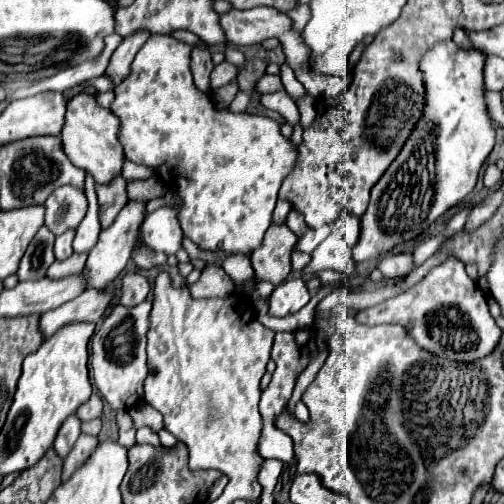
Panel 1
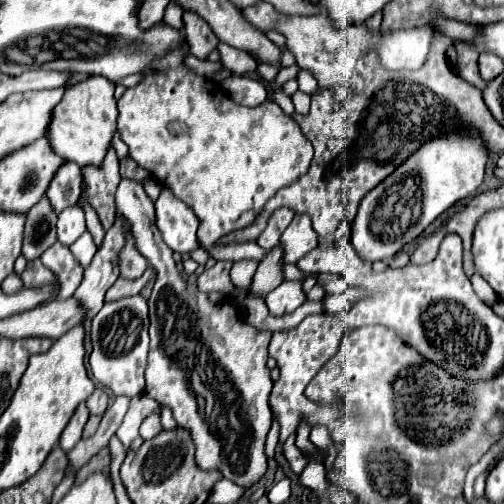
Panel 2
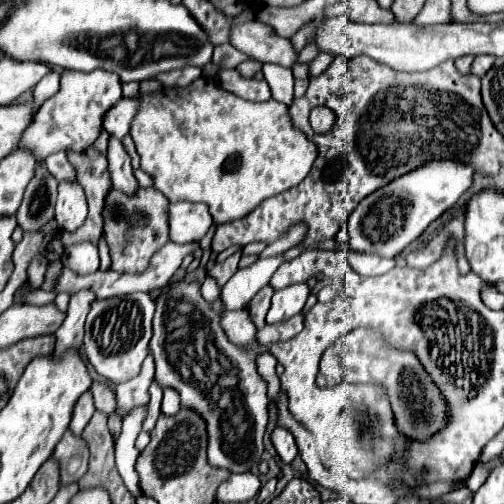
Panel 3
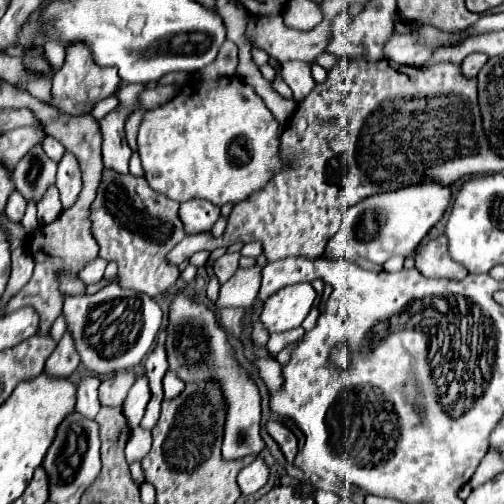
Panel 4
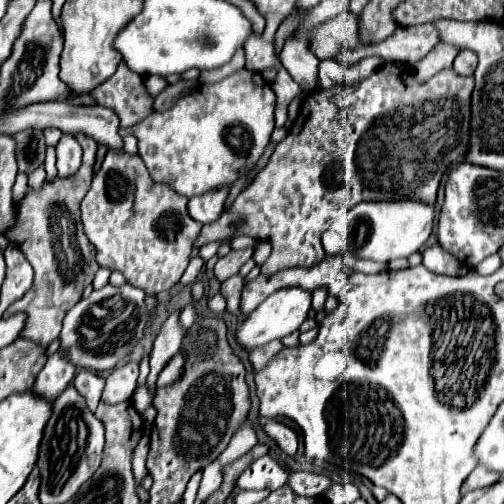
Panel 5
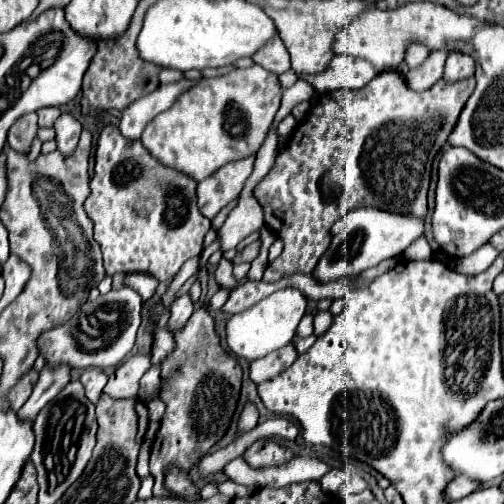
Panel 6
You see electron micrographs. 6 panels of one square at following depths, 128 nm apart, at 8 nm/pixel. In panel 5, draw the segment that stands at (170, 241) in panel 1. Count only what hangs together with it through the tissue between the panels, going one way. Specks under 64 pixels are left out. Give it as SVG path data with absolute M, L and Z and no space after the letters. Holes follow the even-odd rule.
M224 188L220 192L206 192L204 196L194 196L188 202L188 214L200 224L210 224L220 218L226 196L228 192L224 192Z

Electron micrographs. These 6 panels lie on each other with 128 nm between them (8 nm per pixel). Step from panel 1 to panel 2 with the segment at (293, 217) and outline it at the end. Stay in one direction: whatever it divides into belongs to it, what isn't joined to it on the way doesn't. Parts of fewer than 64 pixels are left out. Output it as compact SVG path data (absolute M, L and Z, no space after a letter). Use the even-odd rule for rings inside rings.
M296 214L290 226L284 230L280 242L284 244L284 260L296 264L310 250L318 246L318 234L312 230L308 214Z

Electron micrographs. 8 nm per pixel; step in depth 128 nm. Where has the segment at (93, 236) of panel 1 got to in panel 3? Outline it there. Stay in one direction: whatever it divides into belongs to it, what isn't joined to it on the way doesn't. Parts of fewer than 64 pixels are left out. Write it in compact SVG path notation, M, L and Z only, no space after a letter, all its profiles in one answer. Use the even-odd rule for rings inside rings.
M80 242L74 246L66 248L66 254L62 258L62 264L70 270L74 270L76 274L94 274L100 266L100 258L98 258L98 248L92 246L90 242Z

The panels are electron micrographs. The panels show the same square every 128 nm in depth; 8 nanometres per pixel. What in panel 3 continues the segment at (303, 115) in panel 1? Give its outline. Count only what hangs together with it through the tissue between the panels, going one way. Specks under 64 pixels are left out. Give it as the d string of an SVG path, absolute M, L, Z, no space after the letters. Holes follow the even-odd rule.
M316 56L312 62L310 62L310 66L308 66L308 76L310 78L316 78L316 76L320 76L328 66L330 66L330 62L332 60L328 60L328 56Z

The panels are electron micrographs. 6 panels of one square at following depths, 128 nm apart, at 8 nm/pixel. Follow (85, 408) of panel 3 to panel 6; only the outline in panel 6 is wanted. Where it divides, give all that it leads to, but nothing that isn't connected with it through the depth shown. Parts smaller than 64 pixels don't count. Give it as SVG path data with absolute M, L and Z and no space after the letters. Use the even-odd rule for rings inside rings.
M88 368L88 370L82 372L80 382L86 388L88 400L96 404L100 394L102 394L102 390L104 390L104 386L106 386L106 382L108 382L108 376L100 368Z

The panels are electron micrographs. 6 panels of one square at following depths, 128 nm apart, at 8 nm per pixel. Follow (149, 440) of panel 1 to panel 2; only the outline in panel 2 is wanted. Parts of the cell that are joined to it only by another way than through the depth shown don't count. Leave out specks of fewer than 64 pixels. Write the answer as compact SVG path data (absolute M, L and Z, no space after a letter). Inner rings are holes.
M152 414L152 416L148 416L144 422L142 422L142 426L140 426L140 436L144 438L144 440L150 440L150 438L154 438L156 434L160 434L160 416L156 416L156 414Z

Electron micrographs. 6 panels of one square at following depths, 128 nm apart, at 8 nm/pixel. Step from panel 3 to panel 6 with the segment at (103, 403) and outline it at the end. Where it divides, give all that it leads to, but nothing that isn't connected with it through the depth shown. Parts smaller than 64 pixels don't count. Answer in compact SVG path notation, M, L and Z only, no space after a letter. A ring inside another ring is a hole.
M132 356L124 364L116 368L116 372L110 376L104 392L110 398L136 398L138 396L138 382L142 374L150 368L150 356Z

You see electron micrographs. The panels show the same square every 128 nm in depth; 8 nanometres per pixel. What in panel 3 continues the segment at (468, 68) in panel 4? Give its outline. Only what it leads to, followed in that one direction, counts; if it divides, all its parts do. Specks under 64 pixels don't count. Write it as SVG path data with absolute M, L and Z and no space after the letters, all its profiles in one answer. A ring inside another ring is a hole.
M476 56L474 58L474 64L472 64L472 74L476 74L476 76L482 78L492 68L494 60L496 58L492 58L492 56Z

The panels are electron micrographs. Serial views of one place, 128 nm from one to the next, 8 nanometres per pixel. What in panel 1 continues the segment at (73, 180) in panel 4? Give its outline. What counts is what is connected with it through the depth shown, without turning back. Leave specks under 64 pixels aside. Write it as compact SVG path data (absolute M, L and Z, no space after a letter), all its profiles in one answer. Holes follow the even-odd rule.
M74 230L64 232L64 236L56 236L56 244L54 244L56 260L66 260L72 254L72 238L74 238Z

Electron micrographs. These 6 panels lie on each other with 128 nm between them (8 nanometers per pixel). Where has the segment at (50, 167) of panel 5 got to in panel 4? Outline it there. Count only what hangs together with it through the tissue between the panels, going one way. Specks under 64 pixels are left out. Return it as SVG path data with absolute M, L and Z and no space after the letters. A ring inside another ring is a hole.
M55 184L46 191L44 198L37 205L37 220L39 224L50 224L62 211L60 195Z

